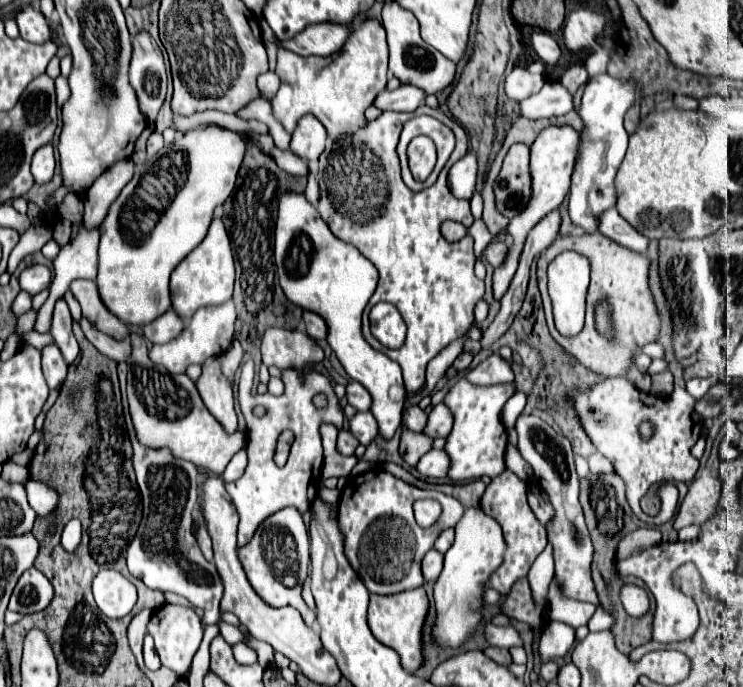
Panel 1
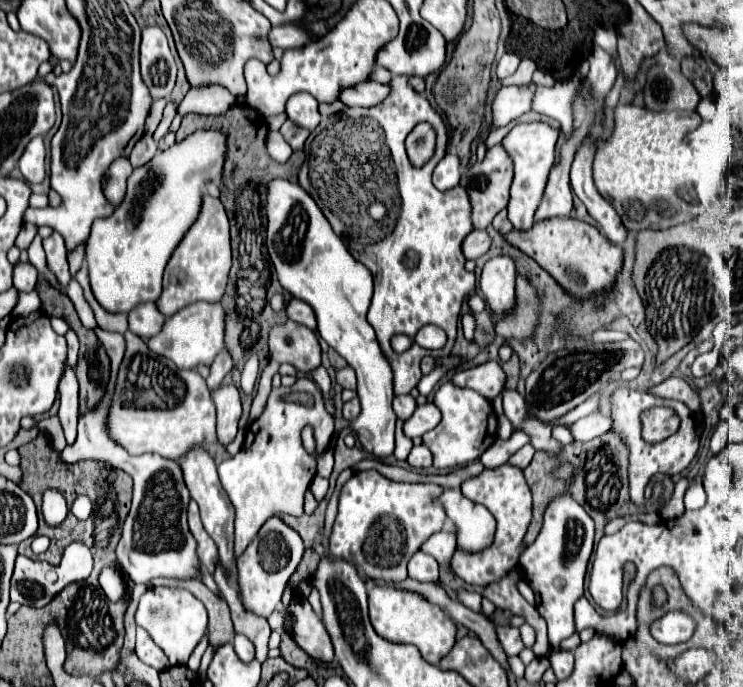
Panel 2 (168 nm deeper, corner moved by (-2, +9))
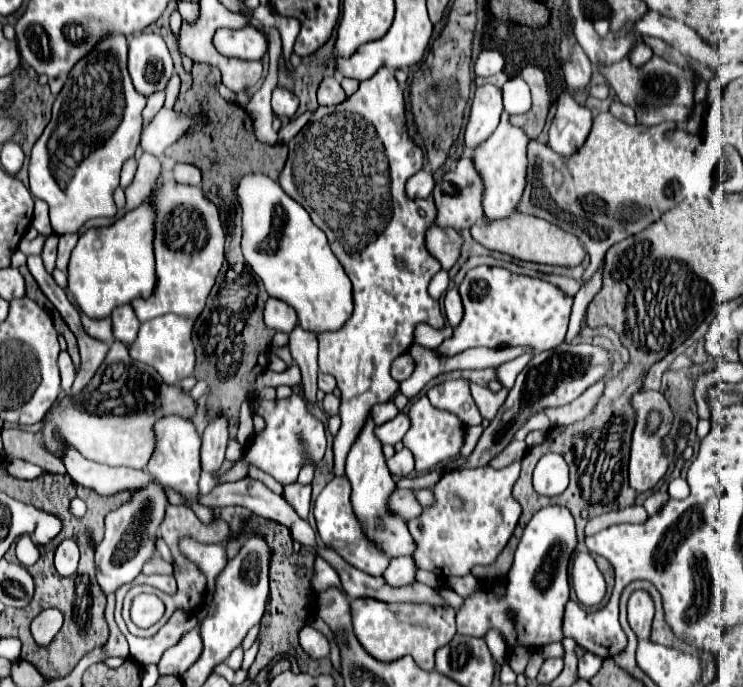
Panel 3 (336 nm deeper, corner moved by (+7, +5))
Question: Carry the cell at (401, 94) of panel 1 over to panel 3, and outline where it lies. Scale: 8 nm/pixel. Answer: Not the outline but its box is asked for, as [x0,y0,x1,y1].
[317,76,347,106]

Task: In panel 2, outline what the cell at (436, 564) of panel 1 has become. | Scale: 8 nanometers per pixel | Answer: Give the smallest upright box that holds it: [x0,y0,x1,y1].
[408,550,438,582]

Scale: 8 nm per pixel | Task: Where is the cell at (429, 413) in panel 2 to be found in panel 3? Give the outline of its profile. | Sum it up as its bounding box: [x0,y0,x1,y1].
[375,414,409,446]

